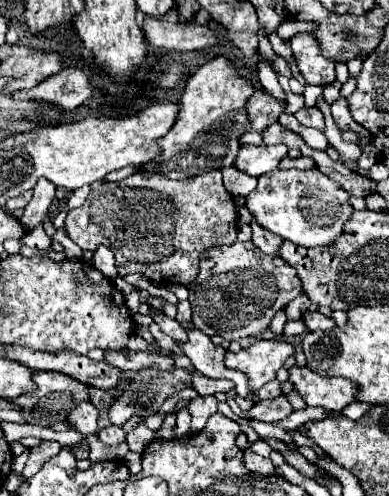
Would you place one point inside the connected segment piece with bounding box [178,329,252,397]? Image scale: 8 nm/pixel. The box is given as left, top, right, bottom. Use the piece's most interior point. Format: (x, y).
(208, 358)

